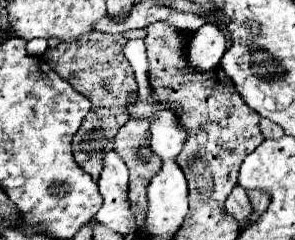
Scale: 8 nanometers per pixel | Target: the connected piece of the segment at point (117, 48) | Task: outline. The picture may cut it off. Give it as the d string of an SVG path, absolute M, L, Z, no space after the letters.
M146 28L131 30L125 35L93 31L89 33L89 37L85 37L85 41L59 43L55 49L47 49L43 55L43 59L47 59L47 63L65 81L69 81L73 89L77 89L91 101L91 111L87 113L79 131L73 137L73 157L77 165L93 177L93 181L97 181L99 177L103 153L113 147L115 133L119 131L121 125L129 121L129 109L127 109L129 101L137 99L137 85L135 85L133 69L123 55L123 47L127 39L144 39L146 35Z

